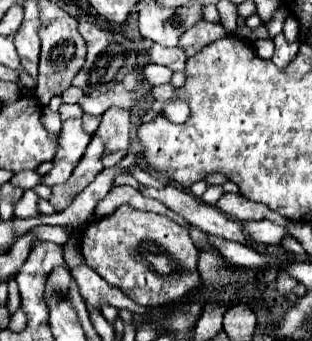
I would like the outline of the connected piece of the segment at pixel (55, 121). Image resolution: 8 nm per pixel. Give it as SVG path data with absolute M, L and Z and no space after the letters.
M47 106L42 109L41 122L48 132L59 134L62 124L60 116L50 111Z

